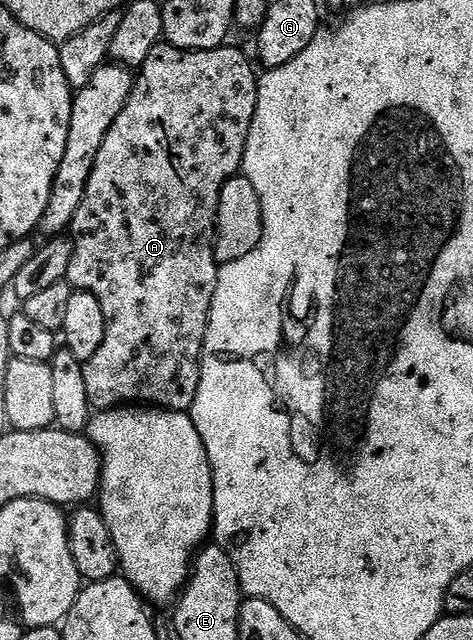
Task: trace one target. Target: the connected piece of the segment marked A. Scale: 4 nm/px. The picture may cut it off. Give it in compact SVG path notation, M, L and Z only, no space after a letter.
M161 41L157 47L150 49L150 57L146 57L146 61L138 69L132 92L122 113L118 113L114 125L110 125L110 133L106 133L106 139L102 141L102 149L98 149L94 173L90 173L90 181L86 185L86 197L82 197L78 213L74 213L70 228L74 246L67 282L77 291L94 293L94 297L98 297L98 305L102 305L102 317L106 317L102 345L94 353L94 357L90 357L90 361L84 364L88 406L96 411L110 411L114 407L125 406L129 401L163 407L166 411L188 411L192 406L192 398L196 395L200 380L200 346L204 343L204 325L208 321L208 308L212 306L218 274L218 264L213 252L209 248L207 251L200 242L213 226L222 189L231 179L237 178L244 166L244 150L256 108L257 68L251 58L248 60L238 48L232 46L215 47L209 51L183 51L167 41Z

